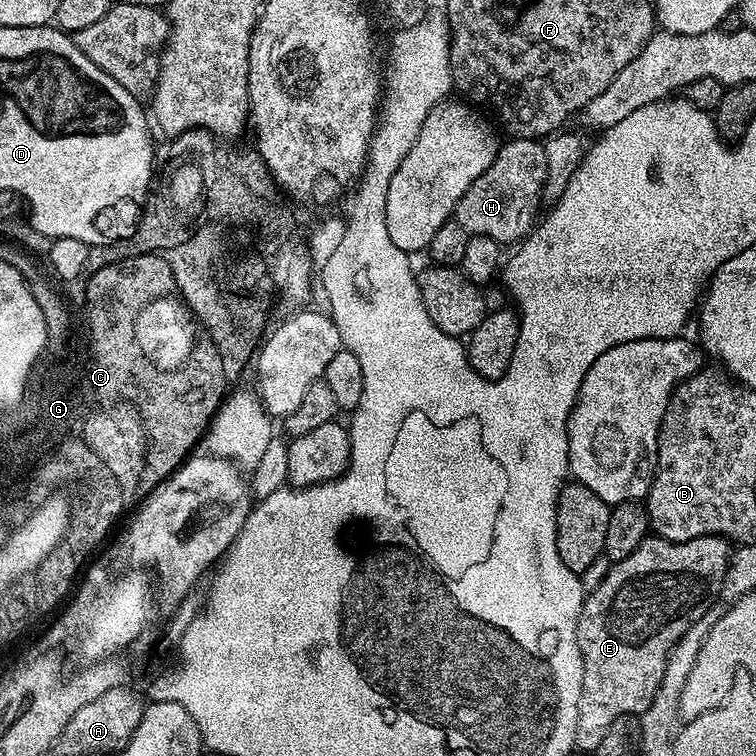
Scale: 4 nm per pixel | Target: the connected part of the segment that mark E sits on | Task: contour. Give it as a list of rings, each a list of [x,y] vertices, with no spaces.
[[[652,534],[643,539],[628,557],[615,561],[609,572],[602,578],[601,584],[585,595],[580,618],[576,621],[578,646],[582,650],[582,666],[584,667],[582,670],[582,694],[578,702],[578,726],[576,727],[576,748],[579,751],[582,750],[588,754],[595,753],[606,734],[606,730],[615,720],[623,716],[645,712],[654,702],[654,696],[658,694],[658,686],[662,682],[662,670],[666,670],[666,658],[670,654],[670,650],[678,642],[678,638],[682,638],[682,634],[686,634],[686,630],[690,630],[690,626],[694,622],[698,622],[698,618],[702,618],[702,614],[706,614],[706,610],[710,610],[712,604],[719,601],[720,591],[728,573],[729,559],[730,544],[722,536],[703,536],[702,538],[690,538],[686,542],[674,542],[673,540],[663,540],[660,536]]]

